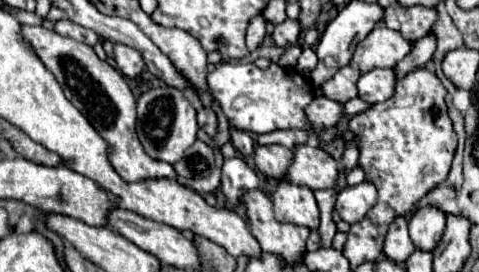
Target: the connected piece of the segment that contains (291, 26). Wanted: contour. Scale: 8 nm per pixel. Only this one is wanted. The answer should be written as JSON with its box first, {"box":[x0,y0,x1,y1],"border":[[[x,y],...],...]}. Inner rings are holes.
{"box":[273,19,301,47],"border":[[[285,19],[283,23],[275,25],[275,31],[273,31],[273,39],[279,47],[297,43],[299,35],[301,35],[301,23],[297,19]]]}

